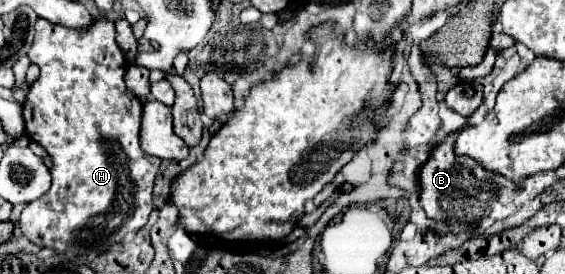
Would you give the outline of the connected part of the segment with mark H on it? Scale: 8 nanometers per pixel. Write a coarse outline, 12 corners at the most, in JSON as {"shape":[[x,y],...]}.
{"shape":[[39,18],[25,132],[53,186],[19,228],[55,254],[145,226],[139,146],[115,24]]}

